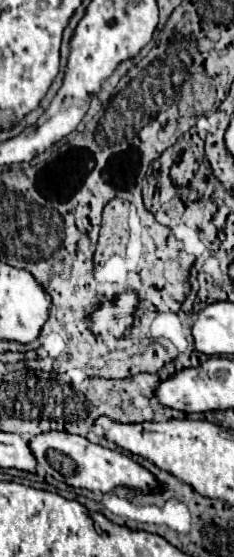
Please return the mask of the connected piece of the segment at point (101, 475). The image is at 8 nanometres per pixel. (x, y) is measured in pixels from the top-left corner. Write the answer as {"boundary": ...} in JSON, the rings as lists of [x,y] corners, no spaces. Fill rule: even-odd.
{"boundary":[[[51,432],[51,434],[37,434],[35,438],[29,440],[29,446],[31,446],[31,454],[35,454],[37,458],[37,466],[43,468],[43,470],[49,470],[55,478],[59,476],[59,472],[55,472],[45,454],[49,448],[53,450],[59,450],[63,452],[67,458],[71,458],[75,462],[75,470],[71,476],[63,476],[61,478],[69,484],[69,486],[75,486],[75,488],[87,488],[91,492],[99,490],[99,492],[111,492],[115,486],[129,486],[129,488],[137,488],[137,490],[143,490],[143,492],[149,492],[149,490],[155,490],[157,484],[155,484],[155,476],[145,470],[143,466],[139,466],[137,462],[133,462],[129,456],[121,454],[121,452],[115,452],[115,450],[109,450],[109,448],[103,448],[103,446],[97,446],[97,444],[91,444],[87,438],[81,438],[81,436],[75,436],[75,434],[63,434],[63,432]]]}

